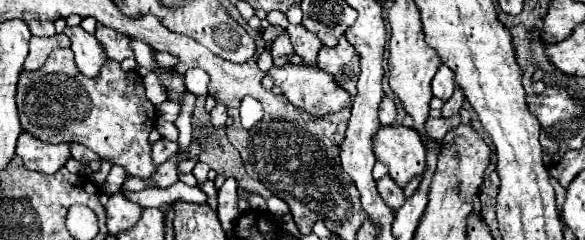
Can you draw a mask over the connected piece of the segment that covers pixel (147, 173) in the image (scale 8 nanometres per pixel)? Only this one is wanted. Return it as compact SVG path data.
M54 49L46 63L36 71L22 71L16 93L20 123L24 131L44 143L82 143L92 149L100 161L112 161L126 171L126 177L138 177L150 181L156 173L152 163L148 133L156 123L156 107L144 95L144 81L136 71L124 71L118 61L108 59L102 65L102 75L90 79L82 75L74 63L72 49Z

